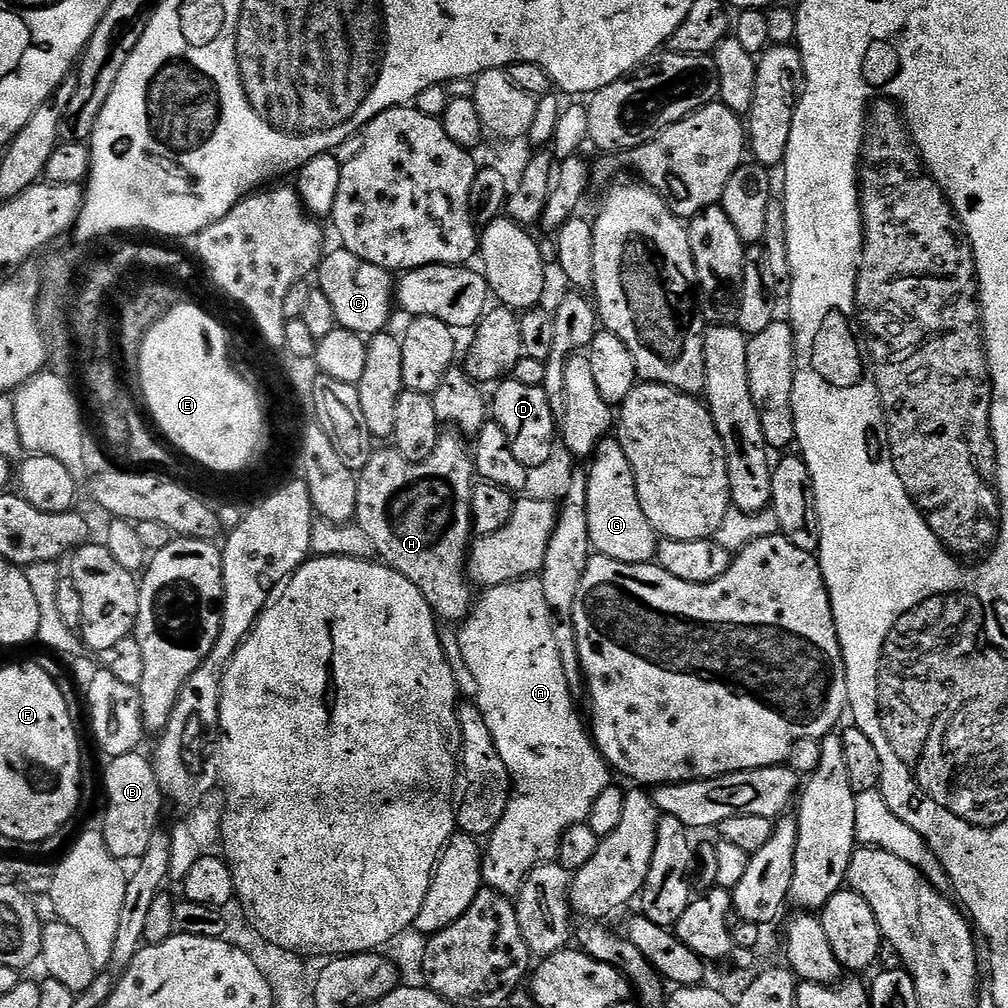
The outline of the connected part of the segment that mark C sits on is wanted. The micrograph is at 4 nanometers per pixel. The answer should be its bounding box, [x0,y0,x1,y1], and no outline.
[318,246,394,338]

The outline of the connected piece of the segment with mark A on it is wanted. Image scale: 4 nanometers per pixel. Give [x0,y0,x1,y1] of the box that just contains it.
[458,579,614,898]

